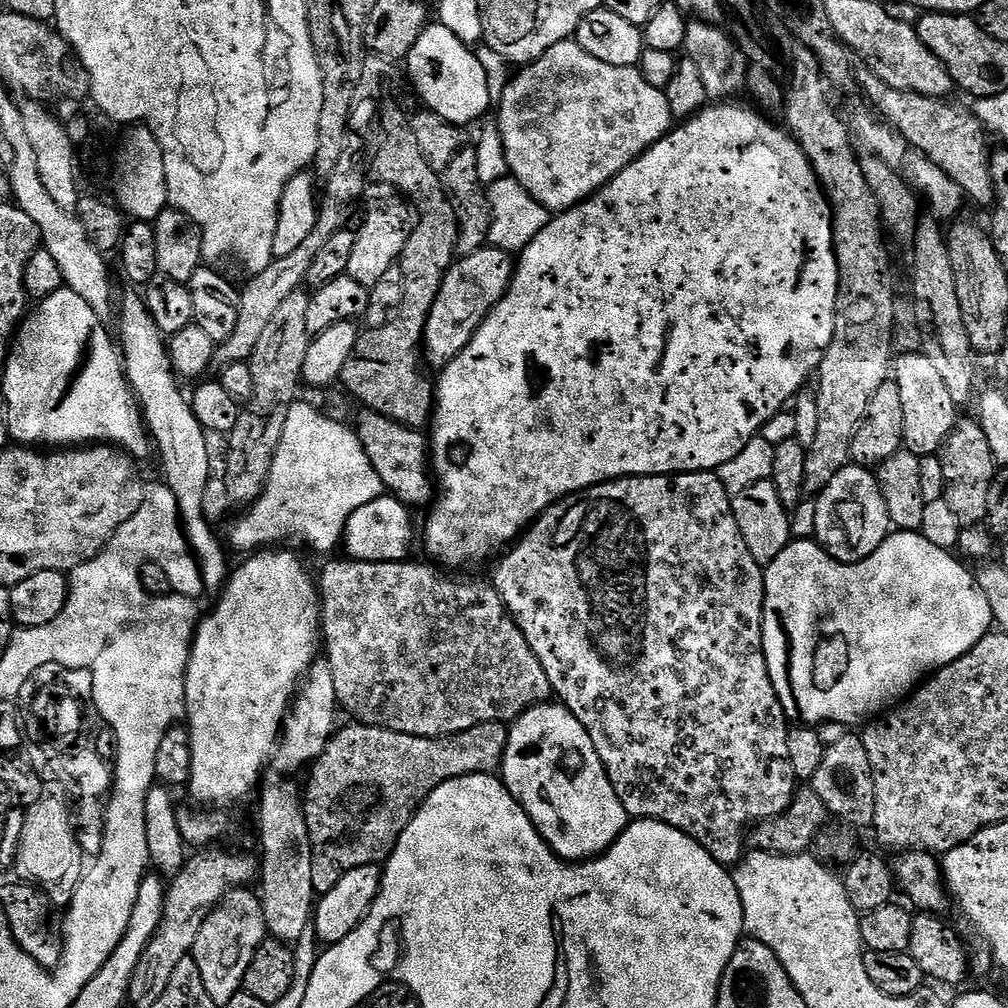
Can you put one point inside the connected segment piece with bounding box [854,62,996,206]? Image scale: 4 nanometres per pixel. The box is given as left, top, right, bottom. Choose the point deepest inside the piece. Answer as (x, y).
(950, 137)

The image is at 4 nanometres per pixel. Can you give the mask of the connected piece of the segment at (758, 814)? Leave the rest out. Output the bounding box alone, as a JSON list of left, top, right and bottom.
[490,471,798,866]

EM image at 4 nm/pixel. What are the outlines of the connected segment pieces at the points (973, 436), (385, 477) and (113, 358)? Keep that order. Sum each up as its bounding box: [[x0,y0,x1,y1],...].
[[938,419,994,526],[354,410,434,506],[2,287,150,462]]

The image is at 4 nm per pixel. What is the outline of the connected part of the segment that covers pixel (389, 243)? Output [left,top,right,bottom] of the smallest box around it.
[347,184,412,288]

